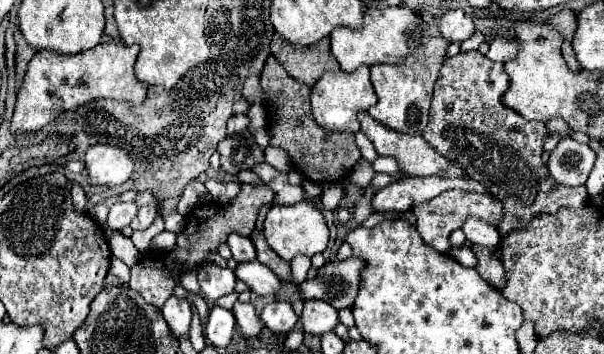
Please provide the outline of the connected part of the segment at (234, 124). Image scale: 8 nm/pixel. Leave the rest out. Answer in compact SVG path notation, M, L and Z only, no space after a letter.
M232 115L228 119L228 133L238 133L248 127L248 117L246 115Z

